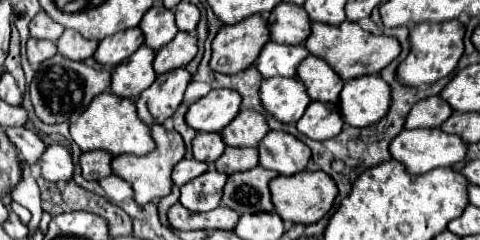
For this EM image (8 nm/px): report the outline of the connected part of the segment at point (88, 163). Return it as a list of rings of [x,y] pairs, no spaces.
[[[86,151],[80,155],[80,169],[82,169],[82,177],[90,179],[90,181],[100,181],[108,175],[112,175],[112,167],[110,167],[112,155],[106,151]]]

